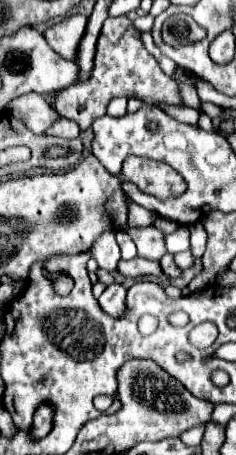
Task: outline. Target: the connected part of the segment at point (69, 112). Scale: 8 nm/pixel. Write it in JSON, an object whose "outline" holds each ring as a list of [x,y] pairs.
{"outline":[[[127,16],[107,17],[103,23],[103,31],[97,41],[97,53],[93,59],[93,73],[89,79],[81,79],[79,83],[63,89],[57,95],[57,111],[61,117],[67,117],[79,125],[81,131],[89,129],[91,123],[105,115],[107,105],[115,97],[135,97],[149,105],[169,103],[181,105],[179,89],[173,77],[167,77],[157,61],[141,43],[141,31],[135,29],[133,21]]]}

